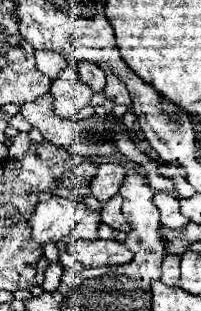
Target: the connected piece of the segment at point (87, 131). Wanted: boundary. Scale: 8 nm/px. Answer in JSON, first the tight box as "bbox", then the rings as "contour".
{"bbox":[21,93,123,147],"contour":[[[51,93],[49,95],[43,95],[41,99],[37,101],[31,101],[31,103],[25,103],[21,107],[21,115],[35,127],[41,131],[41,135],[45,137],[45,141],[53,143],[53,145],[61,145],[61,147],[69,147],[73,141],[89,141],[93,145],[101,145],[101,143],[115,143],[113,139],[113,127],[119,125],[123,127],[123,121],[121,117],[115,117],[111,113],[99,117],[99,115],[91,115],[87,119],[61,119],[53,113],[53,97]]]}

